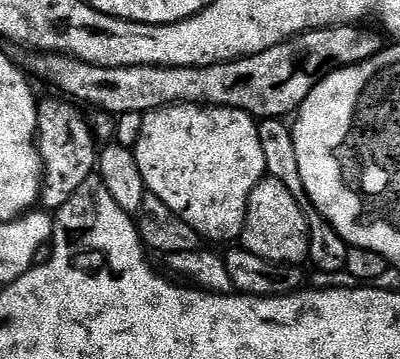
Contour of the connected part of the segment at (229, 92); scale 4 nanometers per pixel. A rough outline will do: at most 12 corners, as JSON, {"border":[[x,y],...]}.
{"border":[[307,30],[207,68],[109,68],[64,52],[20,64],[113,114],[171,104],[297,113],[328,74],[382,52],[376,33]]}

